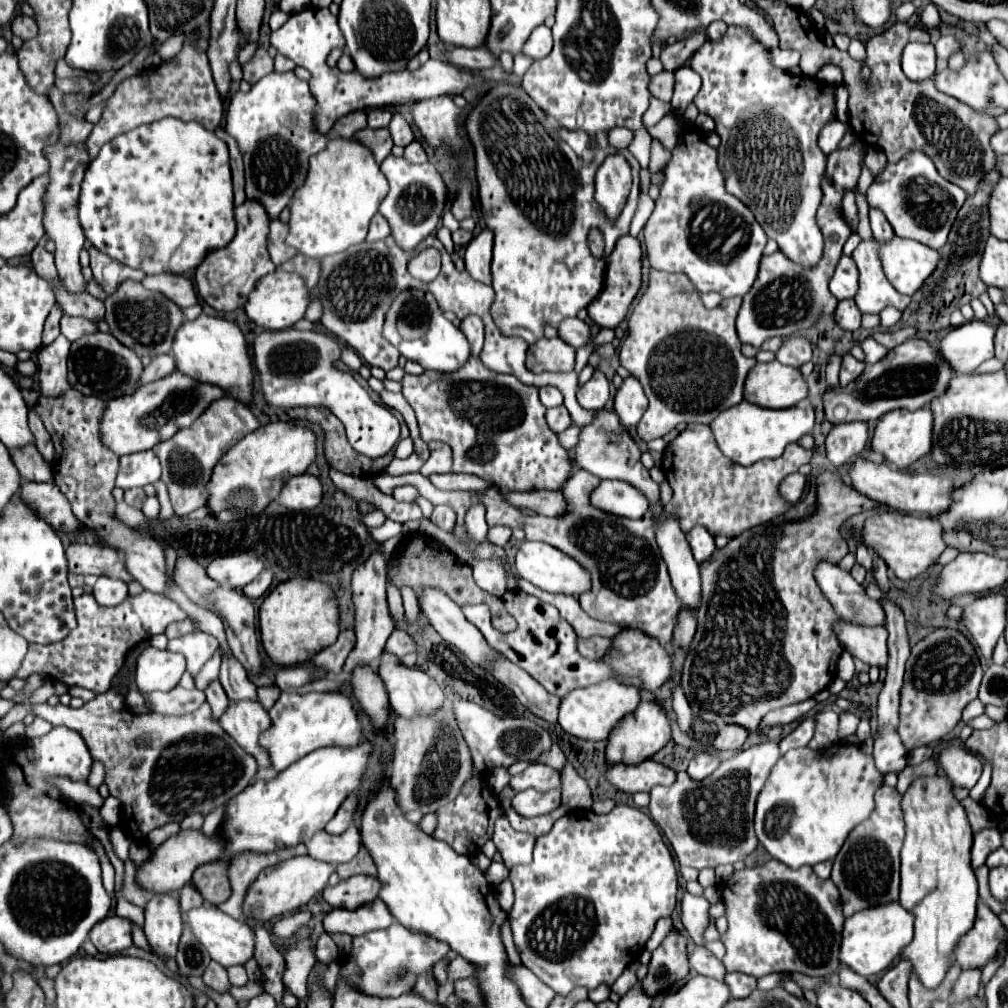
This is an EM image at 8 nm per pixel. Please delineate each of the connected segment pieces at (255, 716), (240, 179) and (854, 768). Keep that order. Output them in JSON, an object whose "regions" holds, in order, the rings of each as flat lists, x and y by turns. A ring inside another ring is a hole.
{"regions":[[[238,701,232,703,224,717,220,717,222,729,244,749,246,753,252,753,258,761,258,769,268,769,270,767,270,757,268,751,260,745,260,733,270,729,270,717,268,711,256,703,256,701]],[[222,127,216,129,216,135,222,137,226,141,226,145,230,147,230,157,232,157,232,179,234,179,234,199,236,199,236,207,242,205,246,201,244,195,244,167,242,167,242,153,238,151,236,141,226,135,226,131]],[[836,743,828,747,826,751,812,751,808,747,804,749,792,749,788,751,778,765,774,765,768,783,758,795,756,803,756,819,754,829,760,845,780,863,798,869,802,865,816,865,828,859,834,859,840,851,840,845,846,841,848,833,860,825,874,809,874,791,882,785,882,773,876,771,872,757,862,755,858,747],[810,755,824,755,822,761,812,761]]]}

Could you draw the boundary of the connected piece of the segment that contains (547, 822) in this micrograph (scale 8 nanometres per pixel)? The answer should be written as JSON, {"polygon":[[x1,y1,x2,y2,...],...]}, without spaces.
{"polygon":[[510,805,510,807,506,809,506,817,508,817,508,821,510,821,510,825,512,825,514,829,526,831,526,833,532,833,532,835,540,837,540,835,548,833,548,831,552,829,554,821,560,819,560,817,562,817,564,813,568,813,568,811,570,811,568,805,560,805,558,809,554,809,554,811,548,813,548,815,540,815,540,817,520,817,520,813,512,811,512,805]]}

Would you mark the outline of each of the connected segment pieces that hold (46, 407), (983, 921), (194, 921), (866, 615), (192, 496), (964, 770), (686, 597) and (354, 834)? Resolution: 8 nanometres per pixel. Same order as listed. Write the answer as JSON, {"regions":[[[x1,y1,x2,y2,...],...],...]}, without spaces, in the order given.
{"regions":[[[68,391,64,397,58,399,38,399,36,411,42,417,56,447,54,483,70,501,74,515,88,527,96,529,100,537,104,537,114,549,120,549,124,553,126,569,130,571,130,575,144,589,164,595,168,587,178,583,174,577,174,569,168,569,166,565,162,547,156,541,138,535,136,531,128,529,128,525,112,517,116,507,112,489,118,473,118,457,100,441,100,417,104,415,104,409,104,401,100,401,98,397,86,397,80,391]],[[978,901,978,915,972,931,968,931,956,947,956,963,962,971,982,969,996,959,1004,947,1006,931,998,915,984,903]],[[202,905,188,911,188,927,192,929,192,935,206,947,210,957,218,961,224,967,230,965,244,965,248,959,252,959,254,953,254,933,244,921,236,921,230,915,222,913,214,905]],[[818,561,814,577,834,611,858,625,884,625,884,609,878,601,870,599,860,583,854,581,850,571,844,571,836,563]],[[224,397,214,401,206,413,192,423,192,427,180,429,180,433,152,449,162,463,162,481,168,487,170,503,176,515,188,515,208,501,206,485,218,461,224,457,224,453,228,453,230,447,234,447,242,437,256,431,258,427,260,423,248,405,234,397]],[[948,745,938,755,938,765,944,775,952,781,952,785,972,789,982,773,982,761,976,753,966,751,958,745]],[[674,519,660,521,656,529,656,539,662,551,662,557,668,565,668,573,672,579,672,587,680,597,684,609,698,611,702,601,702,587,700,587,700,567,692,557,690,545,680,531]],[[350,825,340,835,330,835,326,831,320,831,320,833,314,833,312,837,302,837,302,843,312,859,338,865,338,863,350,861,358,853,360,833,356,825]]]}

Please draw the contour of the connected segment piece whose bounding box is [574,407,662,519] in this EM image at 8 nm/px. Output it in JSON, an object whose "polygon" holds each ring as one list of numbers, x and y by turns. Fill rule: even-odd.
{"polygon":[[604,407,600,411,596,411,592,423,588,423,580,429,580,437,574,447,574,465,600,479,620,479,630,485,636,485,636,489,640,489,650,499,650,507,654,507,654,517,658,519,662,515,662,507,658,507,658,503,656,503,658,495,660,495,658,483,652,481,648,469,640,461,640,455,642,453,640,453,638,443,624,429,618,415,612,409]]}

